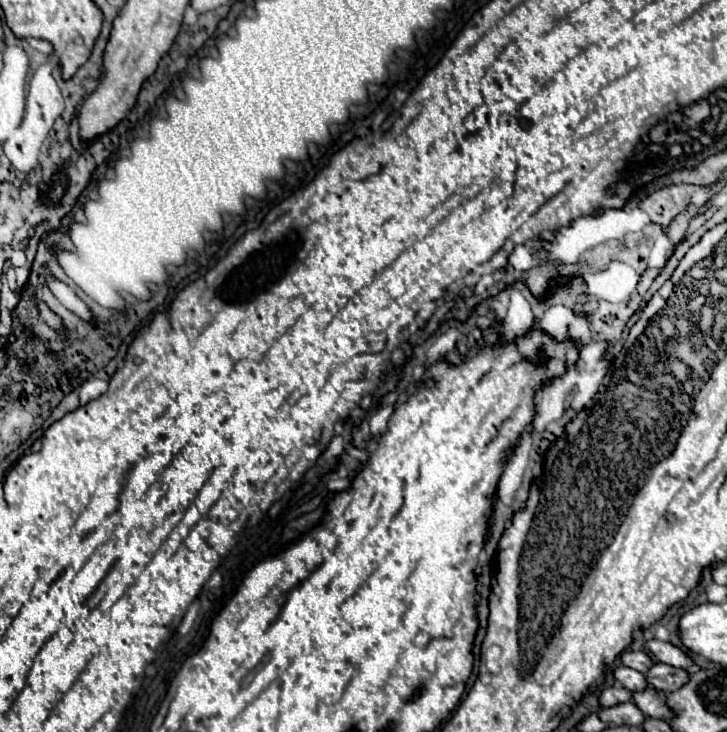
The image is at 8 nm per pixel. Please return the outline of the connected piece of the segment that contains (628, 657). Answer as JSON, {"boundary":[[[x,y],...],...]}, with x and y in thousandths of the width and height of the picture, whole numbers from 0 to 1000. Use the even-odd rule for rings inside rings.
{"boundary":[[[860,889],[860,892],[854,895],[854,906],[857,906],[860,911],[868,911],[868,914],[882,917],[882,919],[887,919],[887,917],[898,908],[895,898],[893,898],[887,889]]]}

